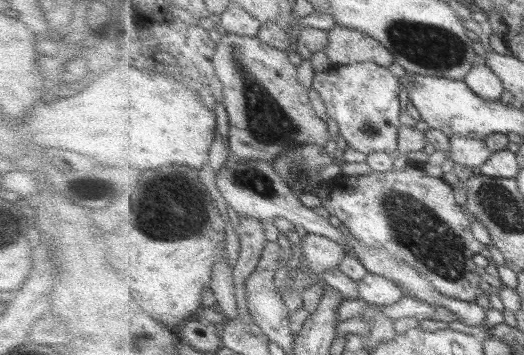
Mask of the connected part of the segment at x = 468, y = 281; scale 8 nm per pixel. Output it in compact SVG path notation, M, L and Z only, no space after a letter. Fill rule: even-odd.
M410 165L405 170L391 170L385 173L372 173L366 176L344 176L343 184L332 190L330 198L323 203L332 219L343 222L350 232L357 236L365 246L387 250L395 258L403 260L405 264L413 266L415 270L423 272L423 276L435 284L441 294L451 298L475 302L479 296L487 296L494 292L501 294L501 289L507 287L501 278L499 266L493 260L489 247L479 242L473 234L471 218L467 216L465 208L455 198L455 188L441 180L430 176L417 165ZM479 254L489 260L489 266L481 268L475 264L475 256Z

